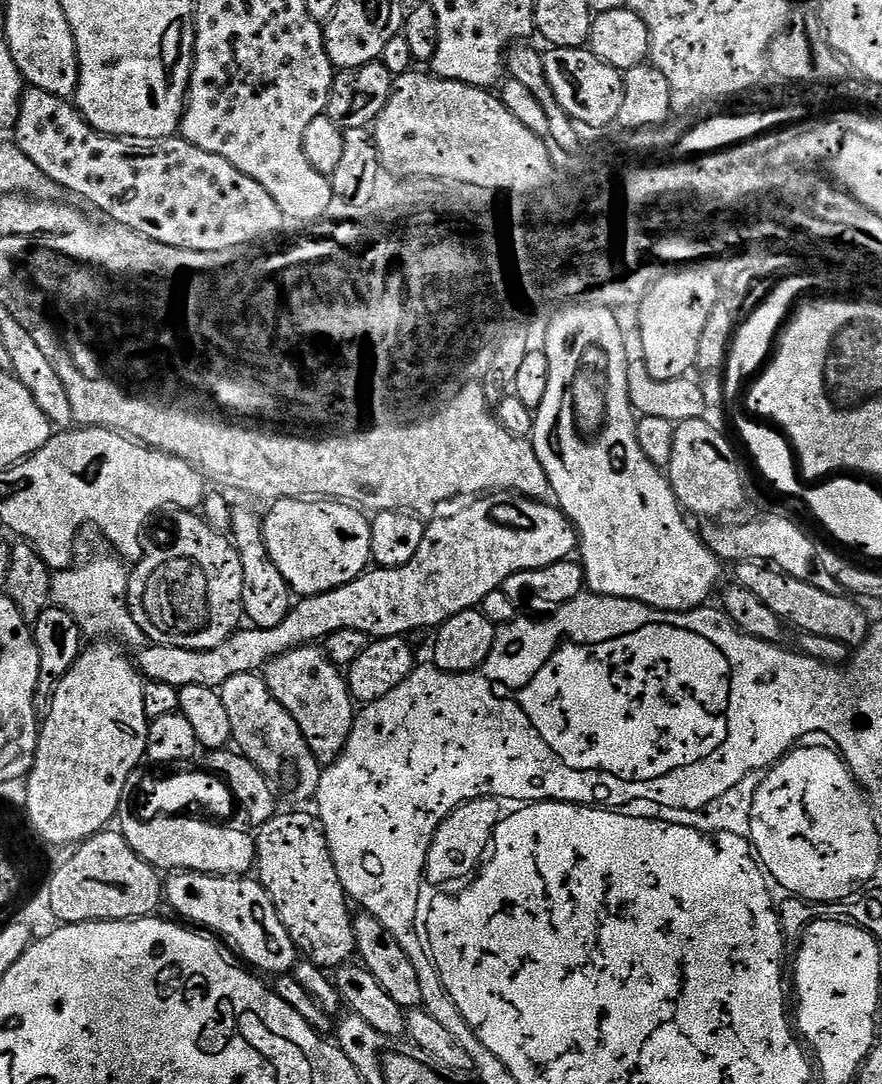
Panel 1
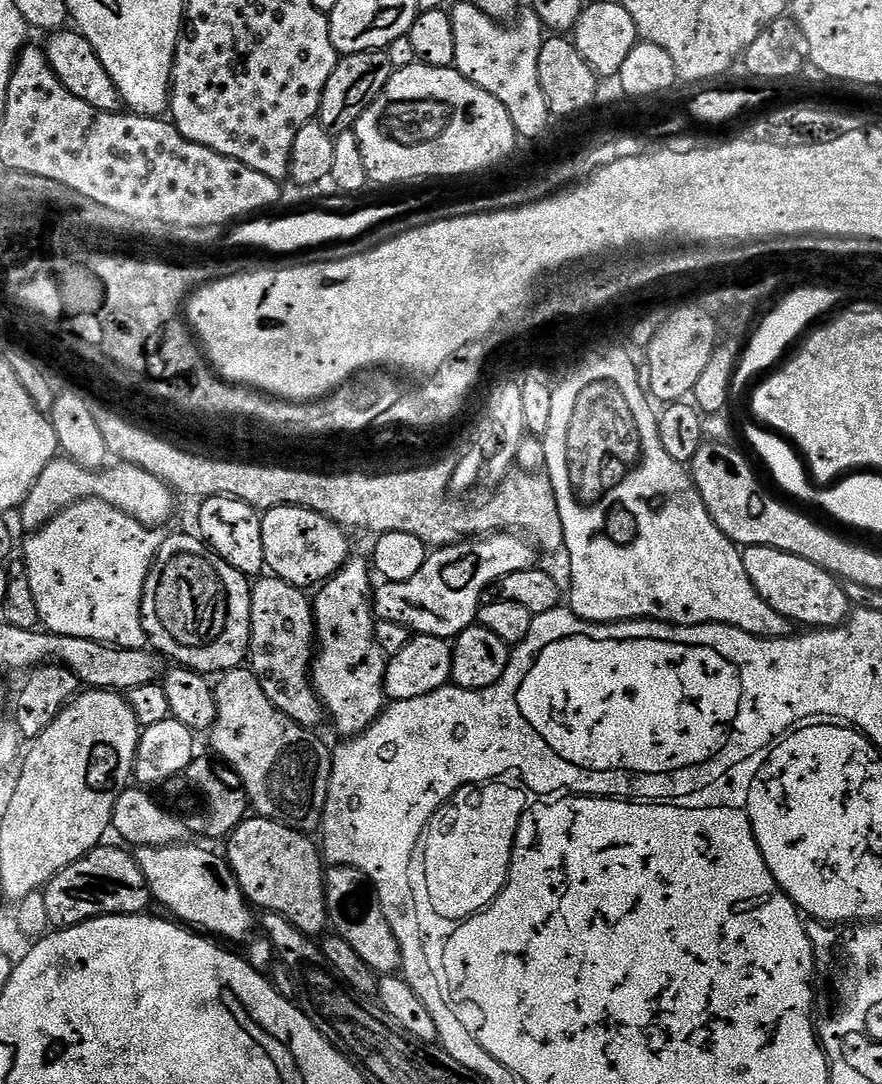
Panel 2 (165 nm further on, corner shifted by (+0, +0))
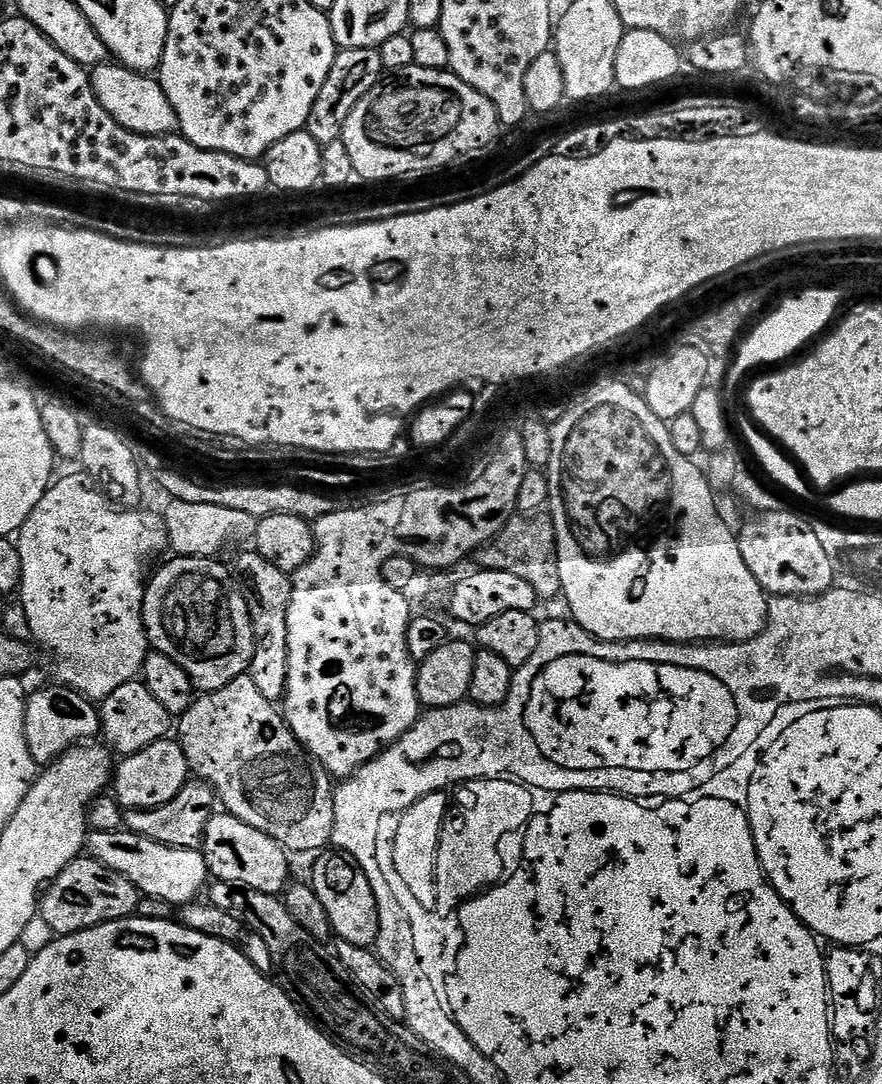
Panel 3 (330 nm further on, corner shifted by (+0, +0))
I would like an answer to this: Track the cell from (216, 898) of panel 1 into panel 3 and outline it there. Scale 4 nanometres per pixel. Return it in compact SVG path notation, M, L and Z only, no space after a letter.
M131 830L89 831L86 852L99 864L122 874L122 878L129 880L141 895L174 906L193 903L199 897L197 895L203 893L210 878L205 858L199 849L167 847Z

